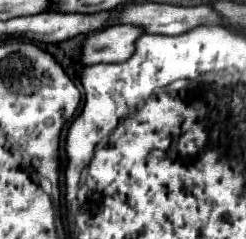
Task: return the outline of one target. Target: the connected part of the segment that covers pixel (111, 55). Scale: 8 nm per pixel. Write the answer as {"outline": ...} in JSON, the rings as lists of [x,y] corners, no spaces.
{"outline":[[[110,26],[106,30],[94,32],[82,44],[80,60],[86,64],[120,64],[134,54],[136,40],[142,36],[140,26]]]}

